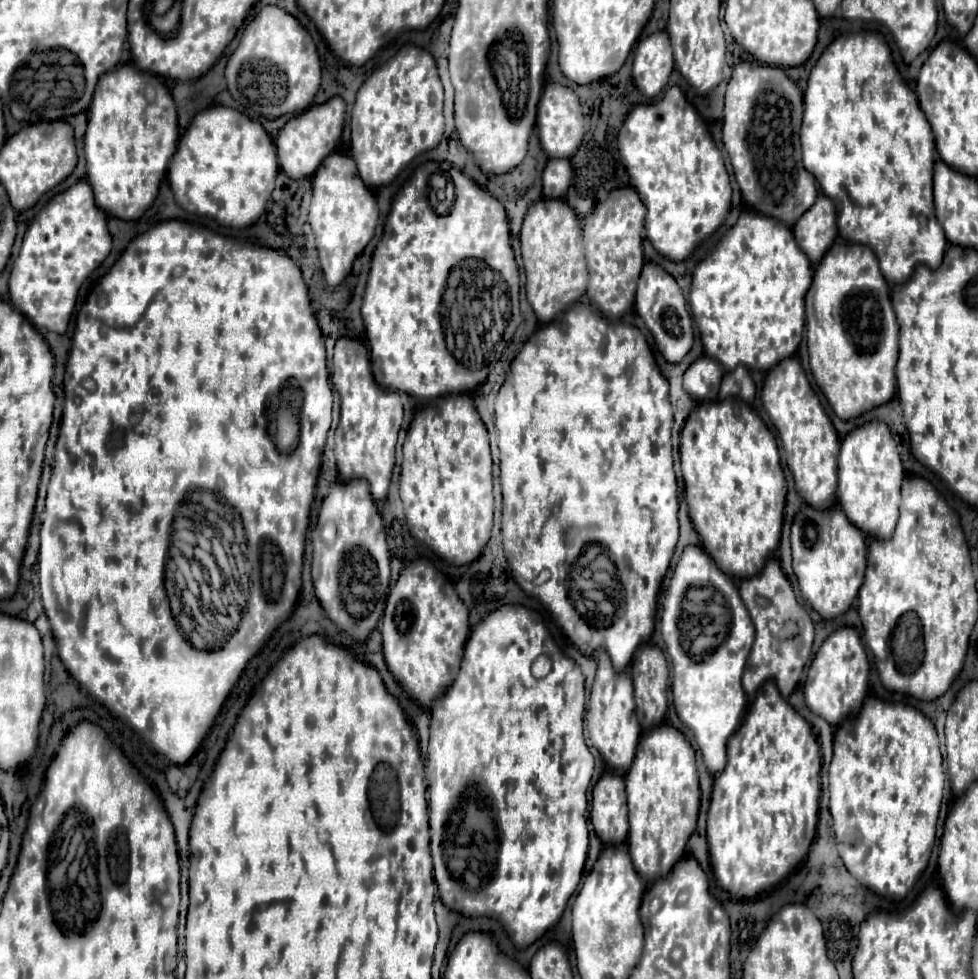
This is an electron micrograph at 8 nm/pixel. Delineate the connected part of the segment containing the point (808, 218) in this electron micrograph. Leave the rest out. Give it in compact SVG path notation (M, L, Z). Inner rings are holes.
M819 196L817 202L799 218L799 226L793 226L795 242L807 258L811 260L811 266L819 264L823 258L823 252L831 248L831 244L837 238L837 224L835 224L835 206L827 196Z

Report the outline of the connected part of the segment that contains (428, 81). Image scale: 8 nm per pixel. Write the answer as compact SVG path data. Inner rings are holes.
M403 48L385 68L371 74L357 92L351 114L351 156L359 168L361 180L369 188L387 186L395 176L421 152L435 148L443 138L443 86L437 74L435 60L429 52Z

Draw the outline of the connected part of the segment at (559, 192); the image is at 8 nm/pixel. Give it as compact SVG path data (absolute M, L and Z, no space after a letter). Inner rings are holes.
M549 160L543 170L543 194L545 198L563 198L571 184L571 162Z

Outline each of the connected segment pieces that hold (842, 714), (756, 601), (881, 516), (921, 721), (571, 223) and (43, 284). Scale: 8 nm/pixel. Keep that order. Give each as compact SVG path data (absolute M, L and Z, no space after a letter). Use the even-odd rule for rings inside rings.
M853 628L835 630L815 654L815 660L809 666L805 680L805 704L807 708L837 726L845 718L855 716L859 712L865 694L869 688L869 660L867 652L859 640L859 634Z
M769 560L759 576L751 580L743 580L739 584L739 594L751 616L751 622L755 624L755 644L745 664L745 672L741 680L743 688L749 700L753 700L757 688L767 680L773 680L779 692L785 698L789 698L789 694L795 690L801 678L801 672L811 656L813 622L807 610L797 602L793 588L789 580L783 576L777 560ZM789 622L795 622L795 624L789 624Z
M869 422L863 428L853 430L843 440L839 454L837 504L845 512L847 520L857 526L865 536L887 540L887 536L895 532L903 478L905 468L901 464L897 444L883 422Z
M867 698L859 716L845 722L845 728L849 726L853 726L853 730L835 730L833 762L829 768L829 808L837 850L847 872L861 886L899 902L911 892L913 884L927 868L935 842L935 826L945 786L937 732L923 712L879 698Z
M563 200L535 202L521 228L521 254L527 276L527 300L541 324L551 324L563 310L579 302L587 288L587 264L583 256L583 236L575 212Z
M79 180L67 192L57 194L31 222L25 232L21 252L13 262L9 278L11 304L39 330L63 334L75 308L83 282L97 270L111 252L107 214L93 202L91 186Z

